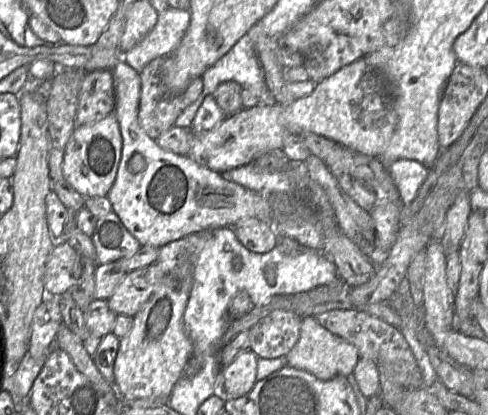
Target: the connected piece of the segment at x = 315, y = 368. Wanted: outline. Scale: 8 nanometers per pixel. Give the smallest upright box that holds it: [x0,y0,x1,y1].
[286,317,359,380]

